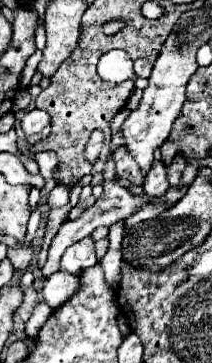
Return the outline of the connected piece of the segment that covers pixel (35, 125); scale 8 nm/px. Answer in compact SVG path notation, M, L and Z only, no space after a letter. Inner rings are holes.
M33 109L33 111L27 111L21 119L21 129L25 135L35 135L35 133L41 133L47 125L49 125L51 117L49 113L41 111L41 109Z

